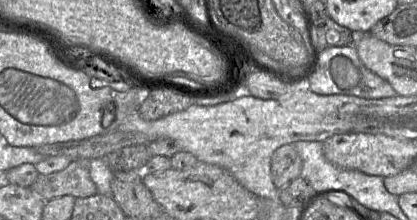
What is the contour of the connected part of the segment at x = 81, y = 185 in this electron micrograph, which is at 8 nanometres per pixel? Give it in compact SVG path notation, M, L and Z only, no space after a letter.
M77 159L61 171L39 174L31 186L32 191L45 202L65 195L86 198L97 194L97 186L90 176L89 160Z

